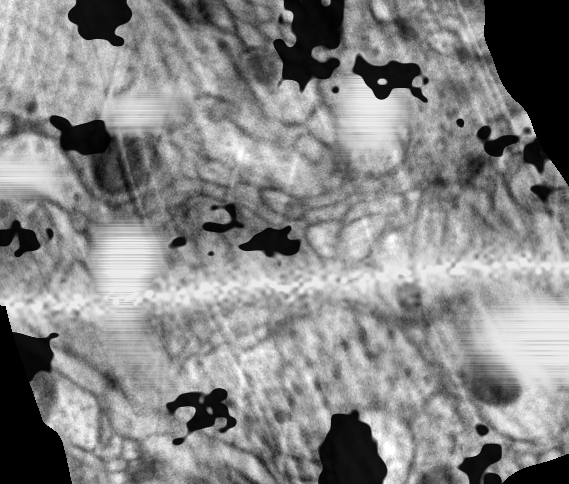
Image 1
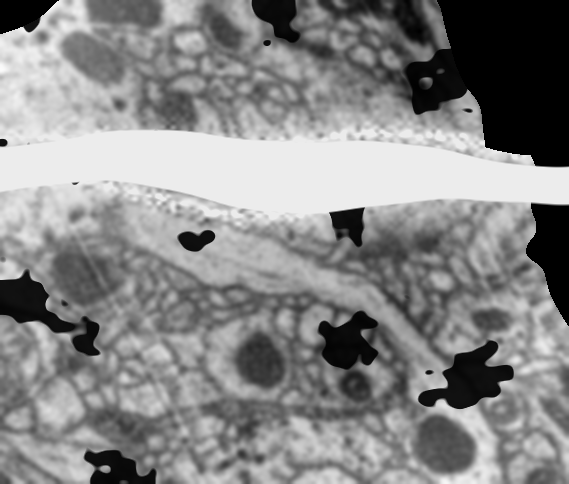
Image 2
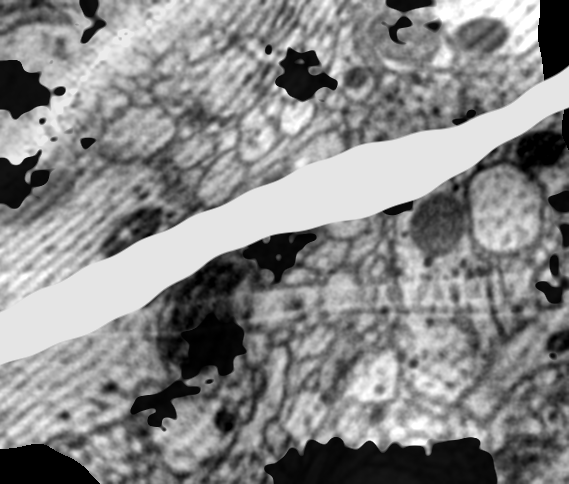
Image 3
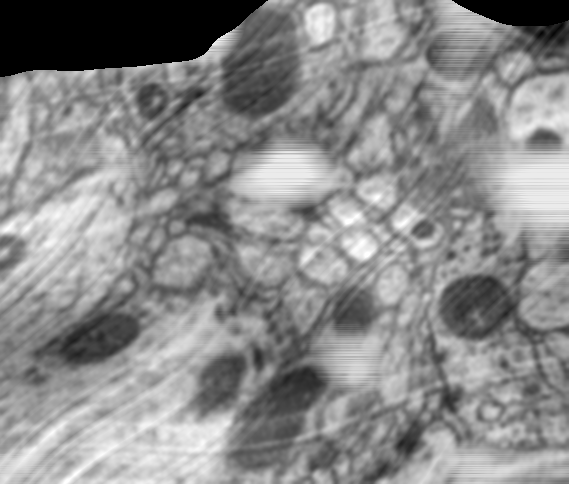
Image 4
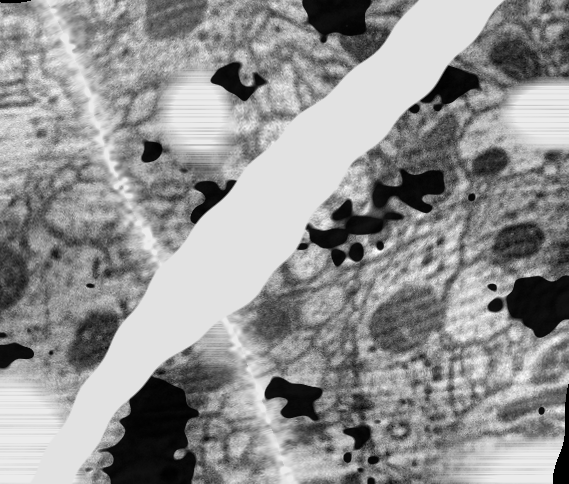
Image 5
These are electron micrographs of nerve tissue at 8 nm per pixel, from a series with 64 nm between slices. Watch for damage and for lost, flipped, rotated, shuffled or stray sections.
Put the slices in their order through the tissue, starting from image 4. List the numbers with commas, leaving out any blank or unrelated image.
4, 5, 3, 1, 2

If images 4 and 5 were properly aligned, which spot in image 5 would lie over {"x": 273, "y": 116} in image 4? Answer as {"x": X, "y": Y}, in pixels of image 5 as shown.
{"x": 195, "y": 34}

